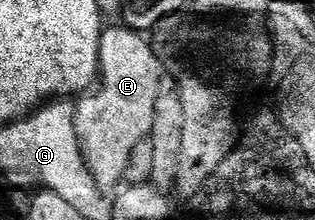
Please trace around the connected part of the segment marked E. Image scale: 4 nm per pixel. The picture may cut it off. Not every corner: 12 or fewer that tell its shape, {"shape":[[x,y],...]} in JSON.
{"shape":[[105,26],[74,129],[101,189],[124,183],[154,125],[162,60]]}

